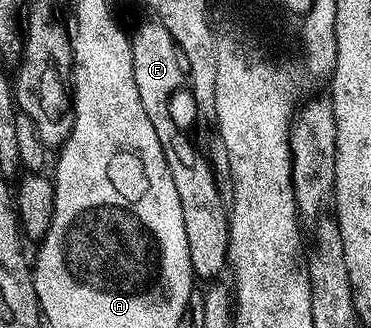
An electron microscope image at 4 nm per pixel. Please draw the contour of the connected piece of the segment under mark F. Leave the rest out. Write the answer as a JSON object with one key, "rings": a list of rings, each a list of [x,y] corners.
{"rings":[[[159,25],[140,27],[131,32],[134,85],[138,89],[138,101],[154,125],[154,133],[161,142],[170,177],[174,177],[174,189],[178,189],[178,201],[182,201],[182,221],[186,221],[186,245],[190,245],[190,265],[197,280],[212,281],[228,263],[228,217],[225,196],[221,195],[212,173],[212,164],[207,154],[196,152],[196,147],[187,139],[185,132],[174,125],[170,117],[170,105],[176,90],[186,83],[186,68],[179,46],[173,37]]]}

